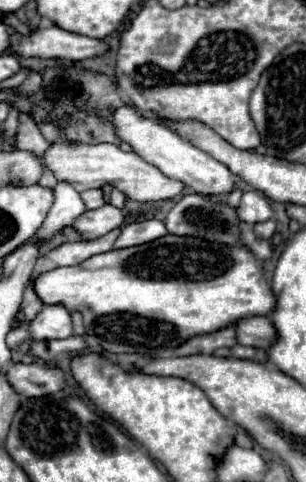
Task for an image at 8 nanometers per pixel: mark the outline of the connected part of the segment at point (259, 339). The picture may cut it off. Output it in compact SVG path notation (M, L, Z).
M254 316L236 324L238 344L268 350L276 340L276 328L268 316Z

